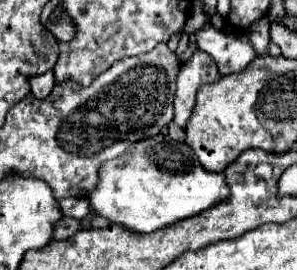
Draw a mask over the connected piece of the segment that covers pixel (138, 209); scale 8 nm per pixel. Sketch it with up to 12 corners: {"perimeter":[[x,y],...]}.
{"perimeter":[[155,135],[105,161],[93,211],[137,233],[229,195],[185,143]]}

